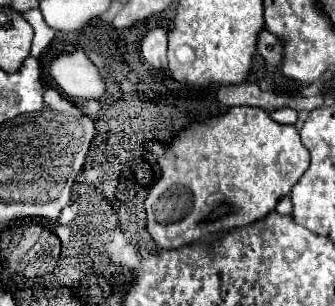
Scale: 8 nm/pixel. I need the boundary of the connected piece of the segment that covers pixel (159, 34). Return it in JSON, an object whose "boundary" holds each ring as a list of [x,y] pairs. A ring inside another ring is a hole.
{"boundary":[[[153,29],[145,35],[141,43],[143,59],[155,69],[167,69],[168,36],[163,29]]]}

